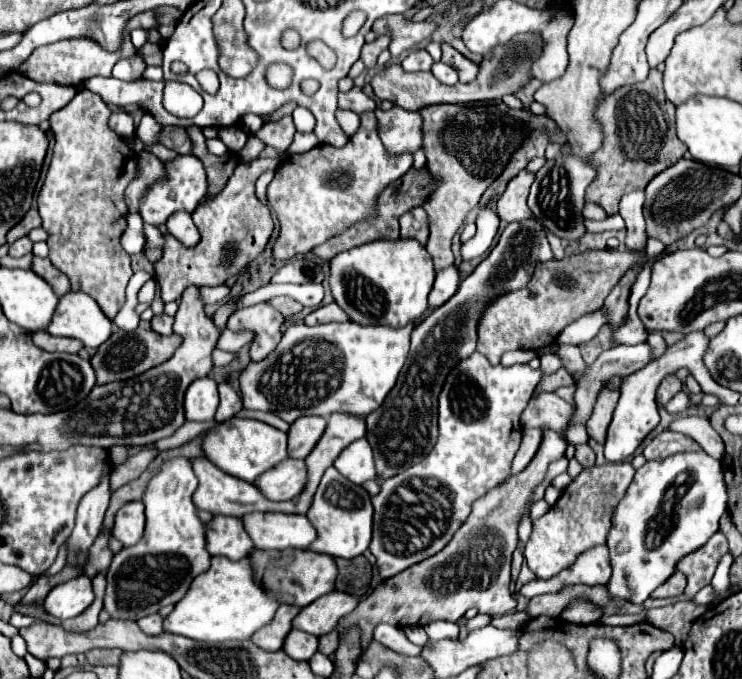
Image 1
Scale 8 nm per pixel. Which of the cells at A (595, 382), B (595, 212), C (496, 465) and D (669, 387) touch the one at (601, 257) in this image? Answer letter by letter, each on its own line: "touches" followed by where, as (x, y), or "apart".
A: touches (547, 346)
B: apart
C: touches (487, 358)
D: apart

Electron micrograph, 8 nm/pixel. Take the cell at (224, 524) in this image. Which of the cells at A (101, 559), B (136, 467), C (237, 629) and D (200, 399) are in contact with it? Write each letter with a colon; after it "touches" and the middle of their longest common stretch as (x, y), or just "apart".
A: apart
B: apart
C: touches (229, 558)
D: apart

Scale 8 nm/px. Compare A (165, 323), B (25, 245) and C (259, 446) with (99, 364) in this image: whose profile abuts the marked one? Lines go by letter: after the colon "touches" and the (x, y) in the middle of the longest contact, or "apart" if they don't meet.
A: touches (159, 333)
B: apart
C: apart

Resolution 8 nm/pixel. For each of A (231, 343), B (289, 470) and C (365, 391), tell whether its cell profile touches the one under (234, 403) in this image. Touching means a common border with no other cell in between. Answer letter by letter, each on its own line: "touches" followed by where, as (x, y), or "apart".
A: apart
B: apart
C: touches (242, 401)

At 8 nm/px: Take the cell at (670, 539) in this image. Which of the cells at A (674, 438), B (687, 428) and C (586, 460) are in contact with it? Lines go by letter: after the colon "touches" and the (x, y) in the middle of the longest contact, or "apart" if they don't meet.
A: touches (673, 454)
B: touches (710, 455)
C: apart

